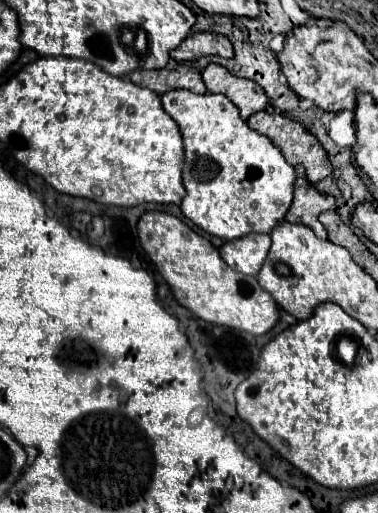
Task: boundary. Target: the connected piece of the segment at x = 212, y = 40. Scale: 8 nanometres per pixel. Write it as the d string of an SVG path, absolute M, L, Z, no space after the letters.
M195 32L187 36L177 50L171 52L171 60L185 62L185 60L195 60L199 56L209 56L209 54L231 58L233 46L229 38L223 34L213 34L213 32Z

